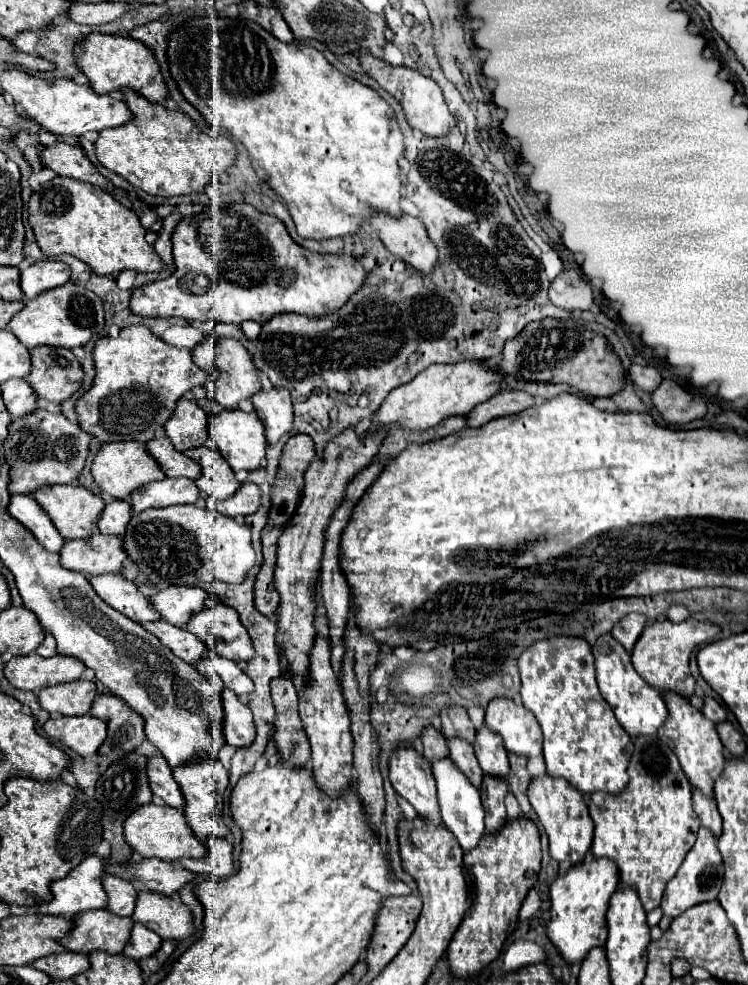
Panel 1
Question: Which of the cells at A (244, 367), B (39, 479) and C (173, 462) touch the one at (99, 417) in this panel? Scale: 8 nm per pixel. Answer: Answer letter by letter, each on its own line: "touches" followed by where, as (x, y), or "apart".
A: touches (196, 362)
B: touches (84, 430)
C: touches (154, 438)

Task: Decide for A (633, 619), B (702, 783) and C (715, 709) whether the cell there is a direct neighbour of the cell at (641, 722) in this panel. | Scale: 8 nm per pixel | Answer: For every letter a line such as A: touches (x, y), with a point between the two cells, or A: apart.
A: touches (619, 642)
B: touches (667, 713)
C: apart

